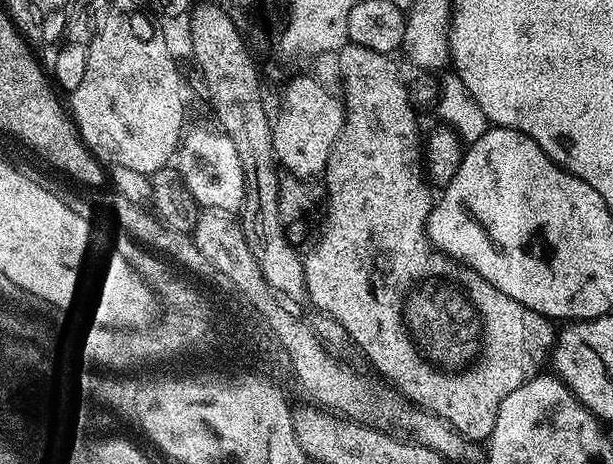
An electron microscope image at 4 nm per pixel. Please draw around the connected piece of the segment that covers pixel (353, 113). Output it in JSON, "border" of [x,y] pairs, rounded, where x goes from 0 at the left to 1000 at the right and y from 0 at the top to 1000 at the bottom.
{"border":[[[566,88],[550,110],[550,127],[564,265],[542,313],[529,371],[532,474],[519,526],[496,558],[501,625],[525,672],[553,696],[574,739],[577,731],[604,769],[605,787],[626,815],[643,817],[644,838],[662,858],[657,862],[731,907],[760,946],[798,948],[816,864],[879,806],[884,780],[904,756],[905,698],[829,631],[816,631],[783,588],[736,558],[701,515],[697,481],[705,403],[692,366],[692,300],[682,293],[684,241],[641,125]]]}

